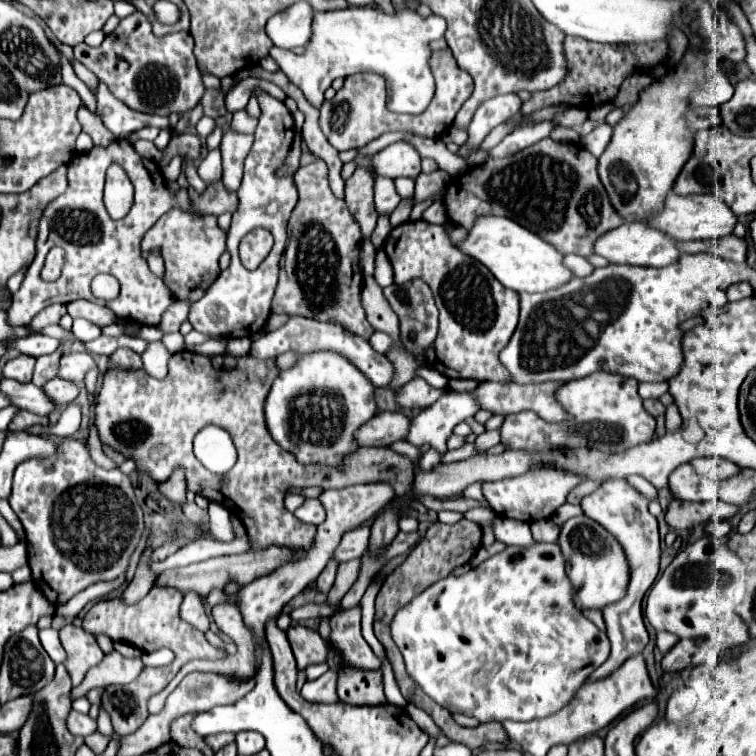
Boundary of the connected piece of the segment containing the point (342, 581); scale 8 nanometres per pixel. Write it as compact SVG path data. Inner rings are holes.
M350 560L350 562L342 562L336 574L336 582L332 586L332 590L328 592L328 604L334 606L342 600L342 596L350 590L350 586L354 584L356 576L358 576L358 568L360 568L360 560Z

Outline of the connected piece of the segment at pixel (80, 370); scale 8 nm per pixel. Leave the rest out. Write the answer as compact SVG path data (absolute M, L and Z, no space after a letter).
M88 352L82 354L64 354L60 360L60 372L58 376L64 380L72 380L72 382L80 382L84 380L86 372L90 368L94 368L94 358Z

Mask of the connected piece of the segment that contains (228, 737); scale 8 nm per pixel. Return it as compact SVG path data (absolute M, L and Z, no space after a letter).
M222 732L222 734L212 734L212 736L208 736L206 738L206 742L214 748L214 752L216 750L220 750L222 746L226 746L226 744L230 744L230 742L234 742L234 738L236 738L236 734L232 734L232 732Z

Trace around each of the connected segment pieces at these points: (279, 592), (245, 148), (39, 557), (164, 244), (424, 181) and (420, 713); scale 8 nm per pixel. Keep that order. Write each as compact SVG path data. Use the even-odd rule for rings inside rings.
M358 484L358 486L348 486L342 490L326 490L320 496L320 502L326 508L326 522L322 522L322 526L318 526L314 542L310 546L310 550L306 552L306 556L302 560L296 562L288 562L284 564L284 568L278 568L276 572L256 578L254 582L246 584L236 596L226 596L221 590L210 590L210 594L206 596L206 604L216 606L228 598L238 598L240 600L240 610L244 616L244 622L254 630L256 634L256 644L258 644L258 666L260 666L260 652L262 652L262 640L264 640L264 628L266 622L272 616L278 616L282 612L282 608L296 596L300 594L304 588L308 588L310 584L314 584L314 580L318 578L318 574L324 570L326 562L332 558L336 544L340 544L342 536L354 528L358 528L360 524L364 524L366 520L370 520L372 516L376 516L386 504L390 504L390 500L394 498L394 492L388 484Z
M228 130L222 138L220 144L220 152L222 152L222 184L228 192L236 192L240 188L242 182L242 174L244 174L244 158L252 148L252 136L244 136L244 134L236 134L232 130Z
M74 438L62 440L60 452L56 452L56 456L50 456L50 460L26 460L24 464L20 464L14 472L8 502L26 532L32 580L36 584L46 582L54 592L60 592L62 584L68 584L70 576L74 578L76 594L90 584L118 578L122 572L126 572L130 556L134 554L144 532L142 508L136 502L130 478L118 468L104 470L96 466L88 454L88 448Z
M172 208L142 238L142 251L149 252L154 248L162 250L166 264L162 280L166 288L176 300L186 300L192 304L204 296L204 292L220 274L218 260L226 250L226 232L216 224L216 216L194 216L192 212Z
M434 170L434 172L430 172L430 174L424 174L424 172L422 172L422 174L416 178L414 202L424 202L424 200L436 196L436 194L444 188L444 184L446 184L448 180L450 180L450 176L448 176L448 172L444 172L444 170Z
M408 704L406 706L406 712L412 716L412 720L416 720L416 724L420 726L420 728L424 728L424 730L428 730L428 734L430 736L438 736L440 734L440 730L436 730L436 726L434 726L434 720L424 712L424 710L420 710L420 708L416 708L416 706L412 706L412 704Z

